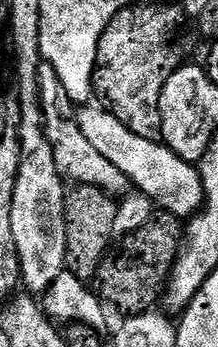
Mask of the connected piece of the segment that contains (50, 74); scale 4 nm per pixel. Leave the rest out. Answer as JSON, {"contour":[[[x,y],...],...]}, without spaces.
{"contour":[[[46,63],[39,66],[39,105],[43,108],[43,130],[47,132],[53,159],[64,178],[71,183],[92,185],[108,195],[126,194],[129,189],[127,176],[117,171],[117,167],[113,167],[113,163],[109,163],[109,159],[105,159],[105,155],[101,155],[101,151],[95,150],[93,143],[81,135],[77,113],[69,95],[65,95],[65,87],[61,87],[57,71],[53,71],[53,67]]]}

